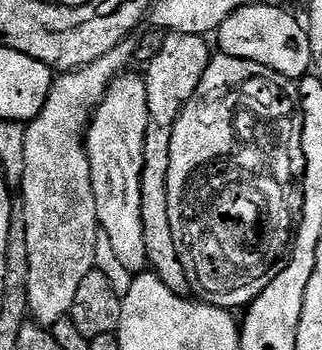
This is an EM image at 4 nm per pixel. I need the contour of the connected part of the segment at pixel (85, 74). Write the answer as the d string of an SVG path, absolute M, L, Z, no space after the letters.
M123 44L100 56L100 60L82 66L79 70L59 73L48 92L44 108L26 126L24 176L20 193L22 214L26 217L24 229L28 248L27 304L29 313L43 328L51 328L56 324L56 320L69 315L76 288L80 288L80 280L84 280L84 276L88 276L88 272L95 269L96 238L100 227L96 216L96 196L92 192L90 161L86 155L86 132L94 111L106 97L106 89L129 67L126 66L130 62L128 47L129 45Z

